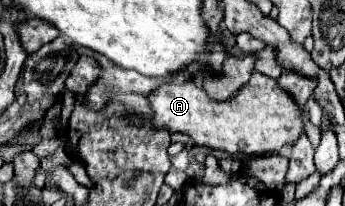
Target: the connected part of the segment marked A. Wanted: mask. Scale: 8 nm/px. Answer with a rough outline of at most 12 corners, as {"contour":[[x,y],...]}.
{"contour":[[254,72],[232,98],[196,80],[150,96],[154,126],[264,156],[294,146],[304,110]]}

